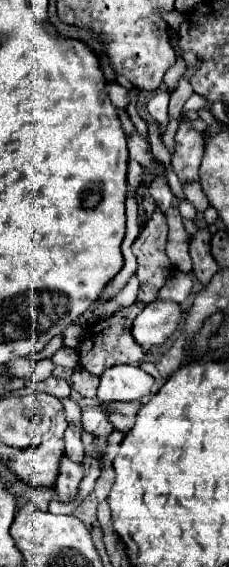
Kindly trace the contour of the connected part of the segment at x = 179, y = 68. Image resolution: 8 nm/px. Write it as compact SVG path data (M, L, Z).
M177 56L175 64L165 73L164 83L167 87L176 87L187 69L187 64L181 56Z

